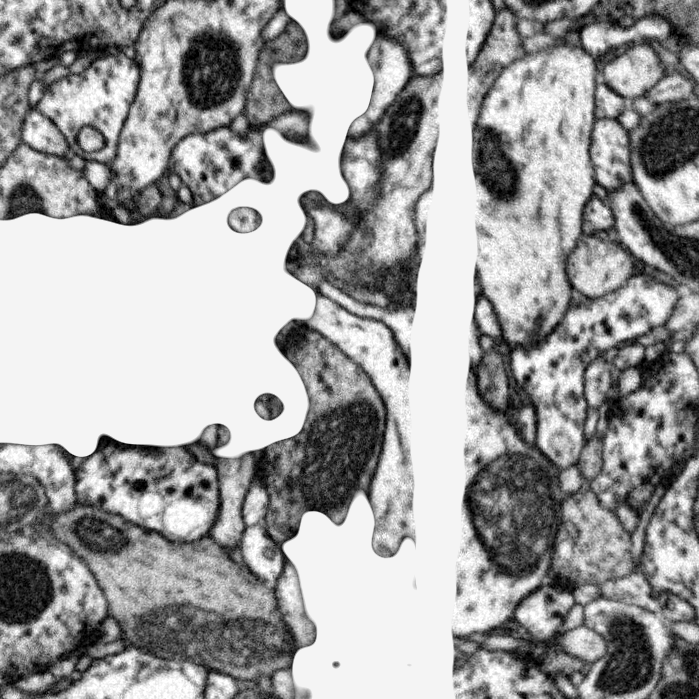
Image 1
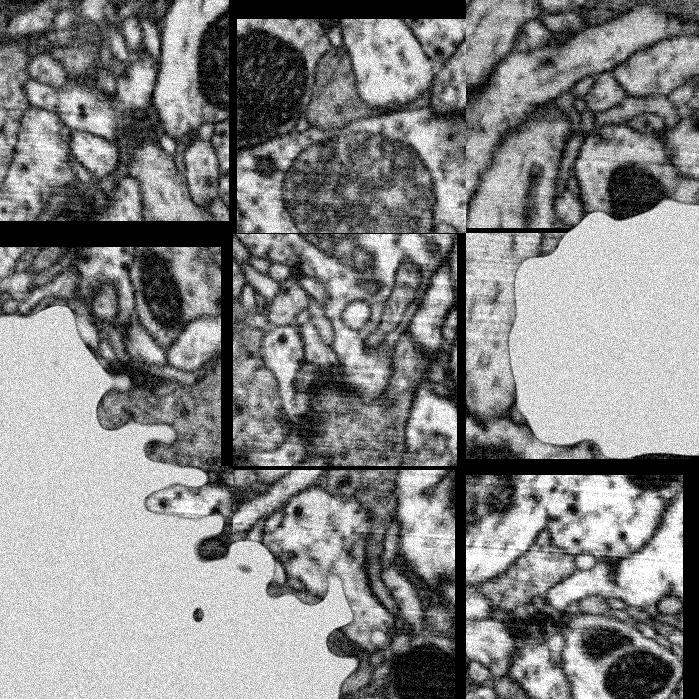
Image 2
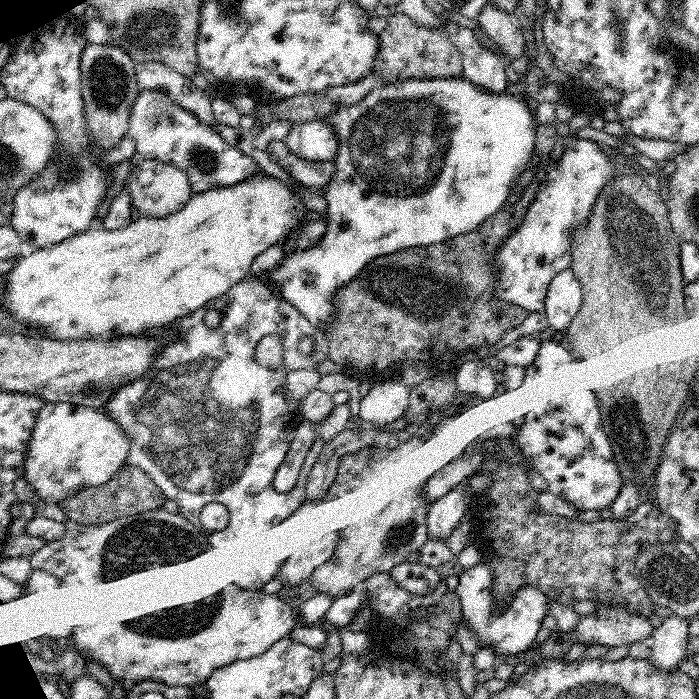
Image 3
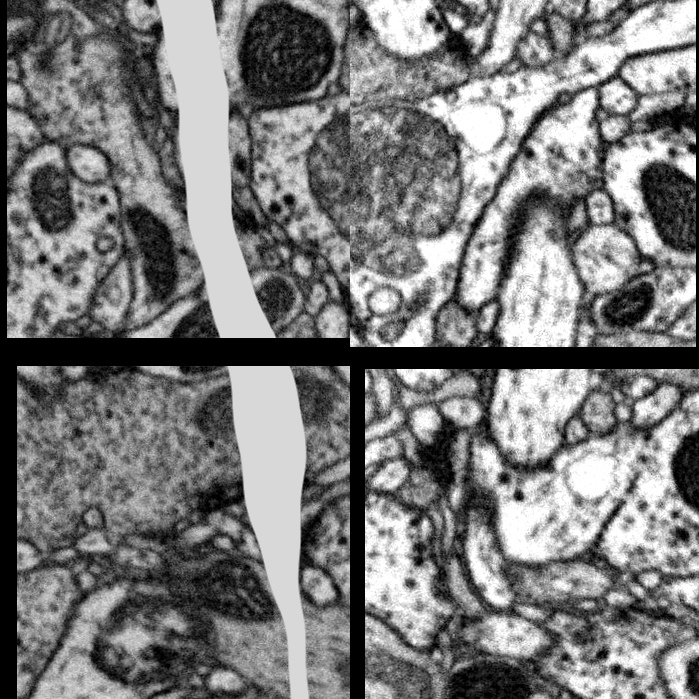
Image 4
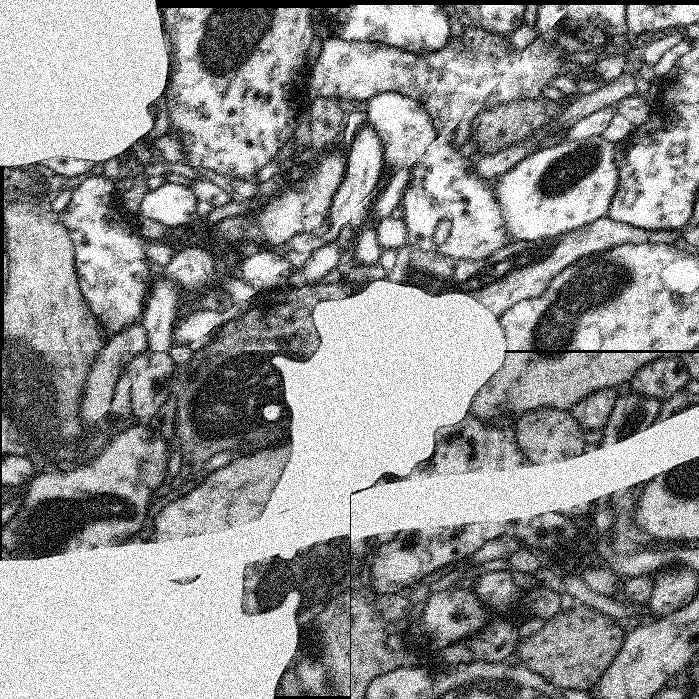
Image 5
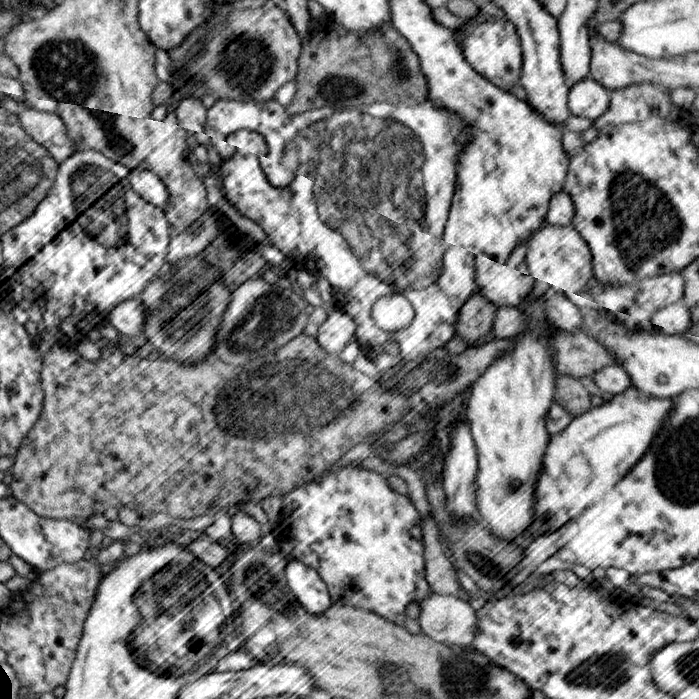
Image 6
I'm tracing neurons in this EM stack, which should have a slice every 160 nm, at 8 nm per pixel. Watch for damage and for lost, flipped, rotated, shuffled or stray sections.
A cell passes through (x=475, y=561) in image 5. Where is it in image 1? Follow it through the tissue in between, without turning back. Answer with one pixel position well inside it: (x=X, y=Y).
(x=597, y=379)

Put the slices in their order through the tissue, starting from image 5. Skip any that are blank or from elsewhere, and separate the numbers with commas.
5, 1, 3, 2, 4, 6

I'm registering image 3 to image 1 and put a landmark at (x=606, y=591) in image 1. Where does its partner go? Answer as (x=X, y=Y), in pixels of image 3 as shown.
(x=435, y=14)

